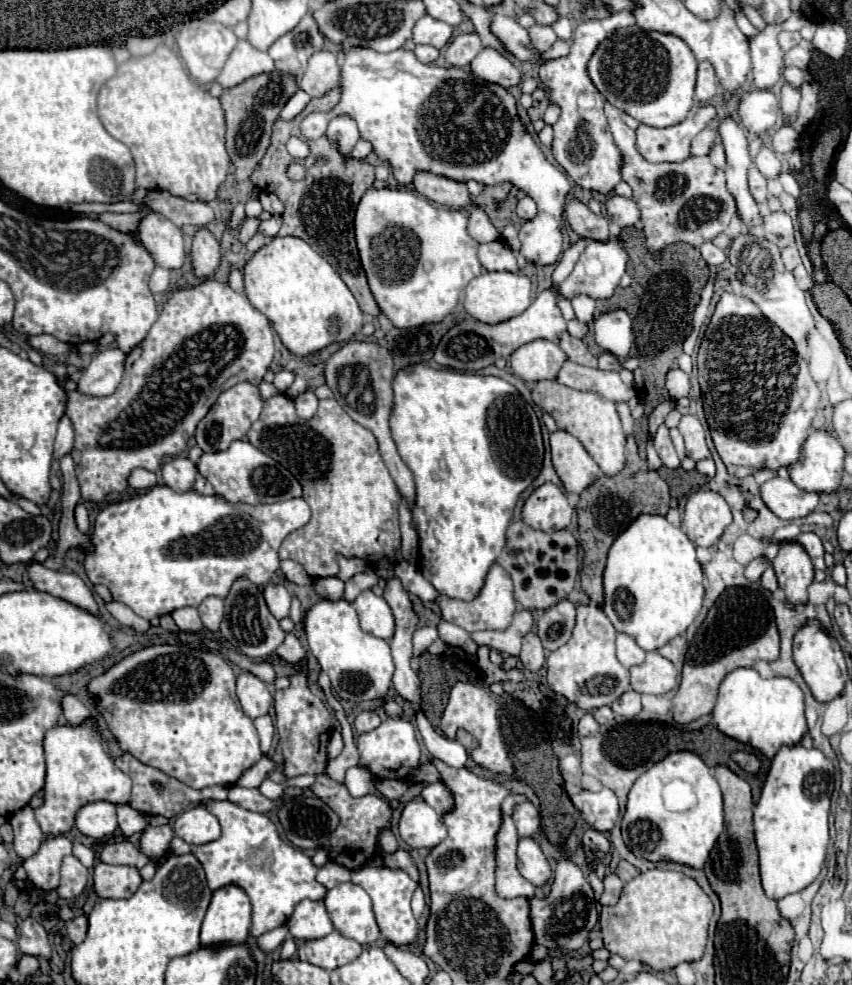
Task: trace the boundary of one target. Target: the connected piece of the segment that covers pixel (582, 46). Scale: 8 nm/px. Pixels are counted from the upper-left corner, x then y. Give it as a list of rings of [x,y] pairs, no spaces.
[[[624,9],[620,13],[612,13],[604,19],[590,19],[580,21],[574,31],[574,41],[570,47],[568,57],[544,61],[540,65],[540,81],[550,89],[550,101],[560,105],[562,115],[558,123],[554,125],[554,141],[552,141],[552,155],[554,159],[564,167],[564,171],[570,175],[570,179],[580,185],[582,189],[598,191],[598,193],[610,193],[614,191],[616,183],[622,181],[620,167],[624,157],[620,155],[620,149],[616,147],[608,119],[604,115],[604,97],[598,93],[598,89],[592,85],[586,63],[592,57],[594,49],[602,39],[606,39],[614,29],[630,27],[636,23],[636,15],[632,15],[632,9]]]

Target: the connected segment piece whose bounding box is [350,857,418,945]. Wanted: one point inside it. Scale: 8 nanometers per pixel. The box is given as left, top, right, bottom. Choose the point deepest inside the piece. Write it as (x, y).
(390, 890)

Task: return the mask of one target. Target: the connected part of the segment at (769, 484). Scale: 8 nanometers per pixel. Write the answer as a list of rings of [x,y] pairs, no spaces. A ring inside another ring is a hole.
[[[770,479],[760,485],[768,509],[780,519],[800,519],[812,513],[820,501],[818,493],[798,489],[790,479]]]

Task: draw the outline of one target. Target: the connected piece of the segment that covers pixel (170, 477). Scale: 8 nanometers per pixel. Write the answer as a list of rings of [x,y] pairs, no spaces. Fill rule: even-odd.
[[[172,457],[162,465],[162,477],[174,491],[188,491],[194,487],[196,465],[188,457]]]

